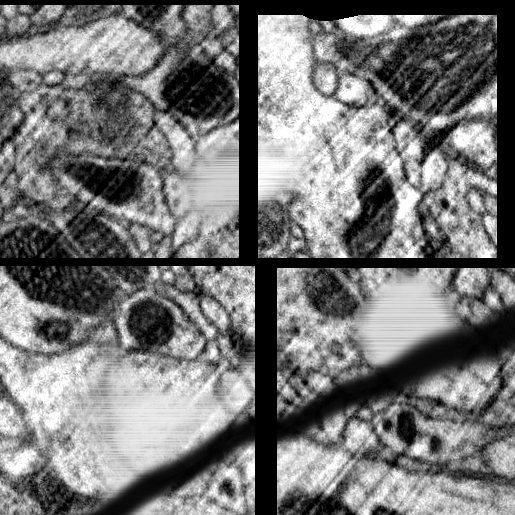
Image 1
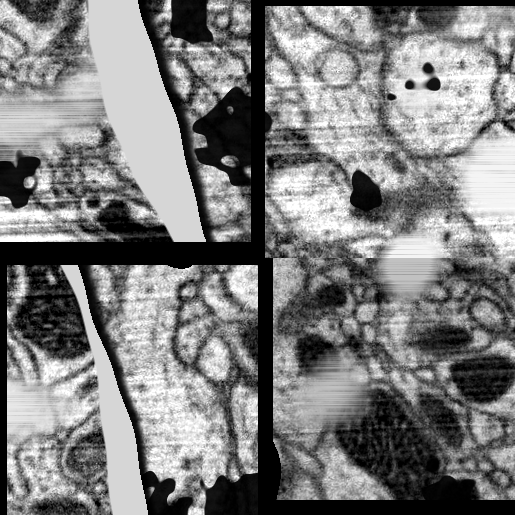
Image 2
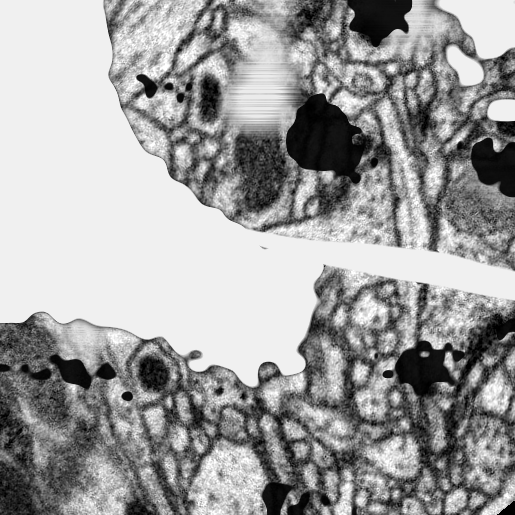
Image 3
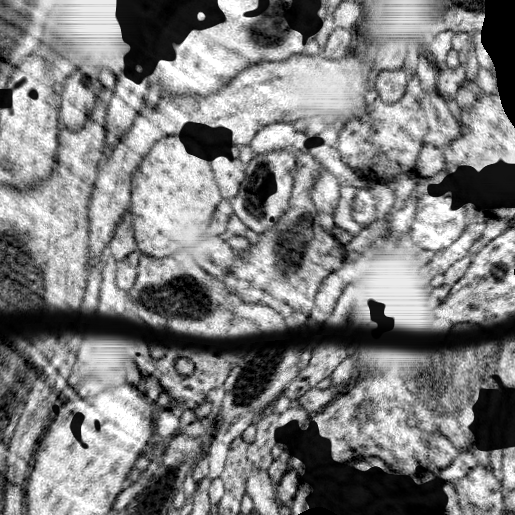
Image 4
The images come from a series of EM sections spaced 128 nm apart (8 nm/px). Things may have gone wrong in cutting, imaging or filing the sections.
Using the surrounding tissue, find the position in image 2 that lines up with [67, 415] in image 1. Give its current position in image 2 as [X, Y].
[324, 82]

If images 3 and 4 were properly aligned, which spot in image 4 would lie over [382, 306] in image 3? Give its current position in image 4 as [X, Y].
[328, 367]

